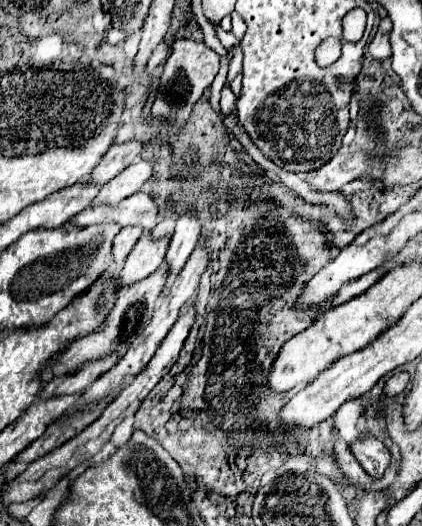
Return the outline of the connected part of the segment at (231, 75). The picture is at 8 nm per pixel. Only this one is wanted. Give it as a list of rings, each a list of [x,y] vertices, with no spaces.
[[[240,46],[236,48],[236,52],[234,52],[234,58],[232,58],[232,62],[230,62],[230,70],[228,70],[228,78],[226,78],[226,84],[230,86],[230,82],[240,74],[240,70],[242,70],[242,50],[240,50]]]

